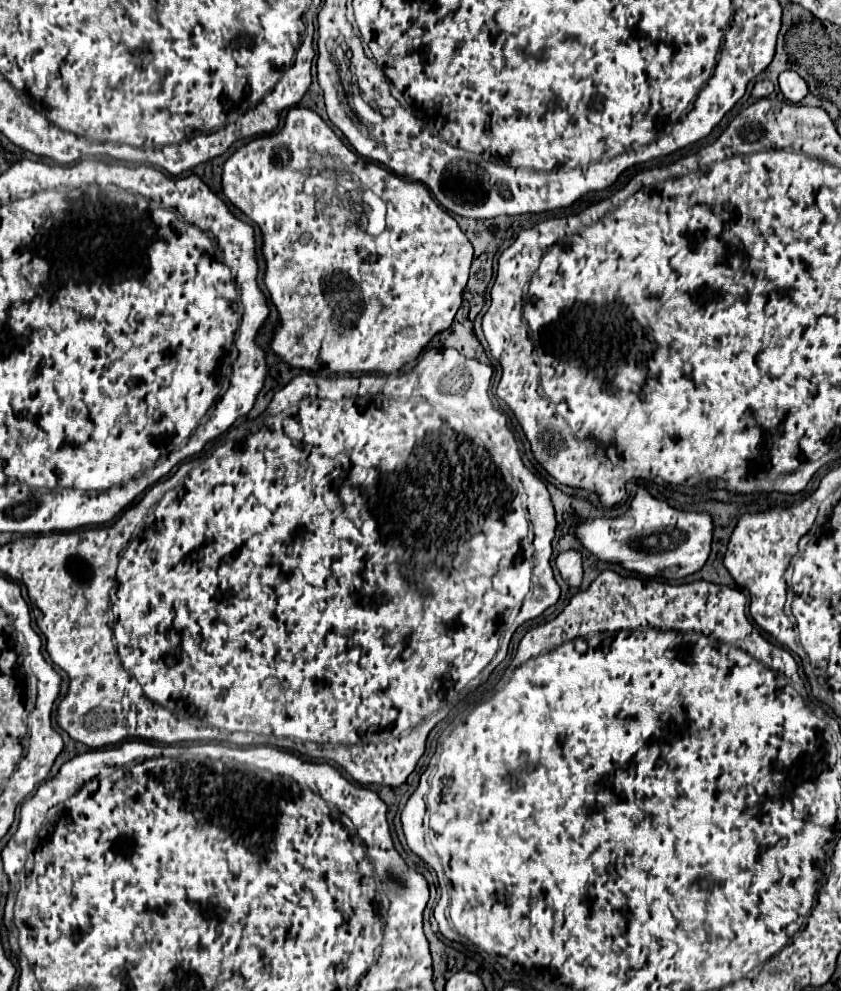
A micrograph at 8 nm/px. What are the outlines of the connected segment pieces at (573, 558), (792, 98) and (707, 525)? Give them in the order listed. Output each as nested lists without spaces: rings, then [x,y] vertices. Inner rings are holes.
[[[566,550],[556,558],[556,568],[568,586],[580,586],[582,582],[582,556],[578,550]]]
[[[784,70],[778,78],[778,86],[780,86],[780,92],[784,94],[784,98],[794,104],[800,102],[808,94],[806,80],[800,74],[796,74],[794,70]]]
[[[638,488],[628,514],[586,520],[576,528],[576,536],[602,562],[618,562],[626,570],[652,578],[680,580],[698,572],[708,560],[712,518],[704,512],[678,512],[666,502],[652,498],[644,488]]]

